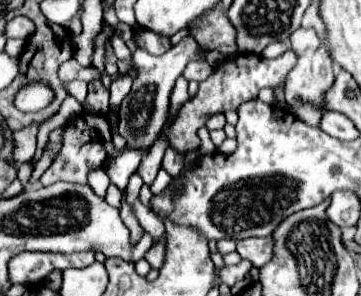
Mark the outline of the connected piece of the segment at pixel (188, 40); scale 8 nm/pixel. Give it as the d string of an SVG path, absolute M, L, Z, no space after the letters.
M192 35L184 37L176 47L172 47L161 56L150 55L148 51L136 49L132 59L138 65L138 79L132 83L130 93L122 99L120 123L114 129L126 141L128 149L142 149L146 145L152 145L158 139L158 133L168 117L170 91L172 91L176 79L180 77L180 73L184 71L184 67L190 61L200 61L200 49L202 47L196 43L196 39Z

